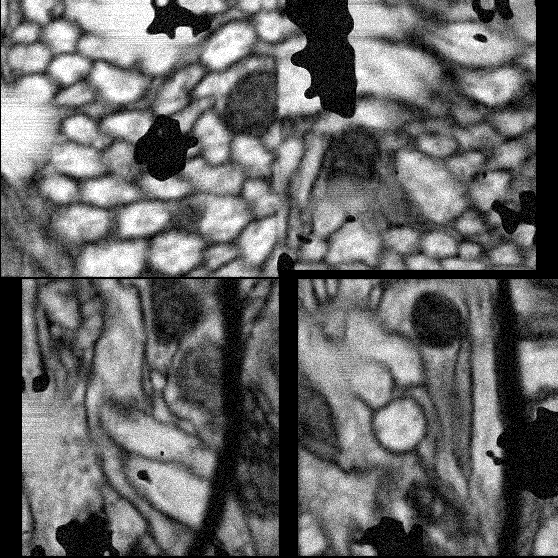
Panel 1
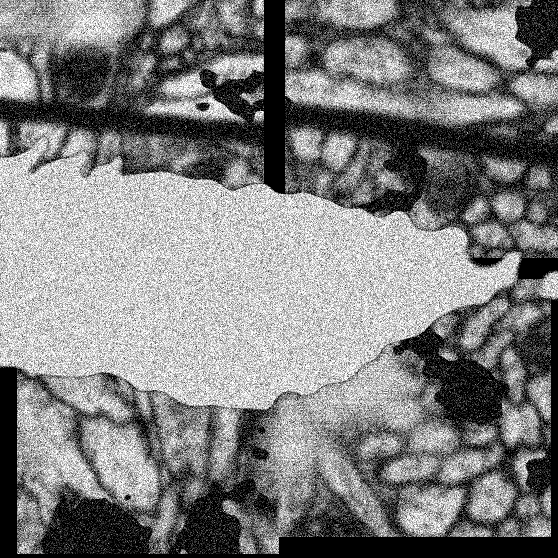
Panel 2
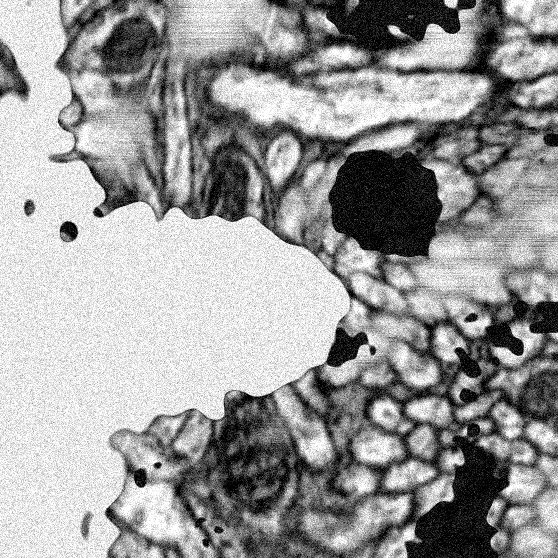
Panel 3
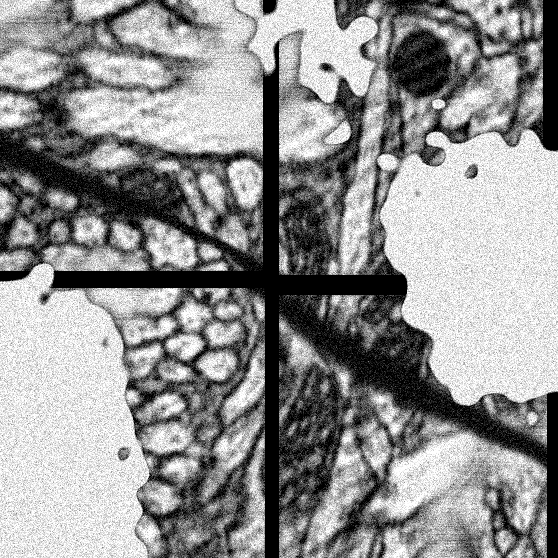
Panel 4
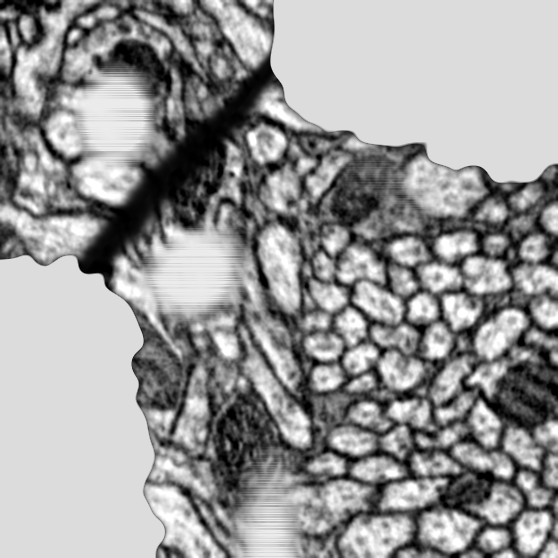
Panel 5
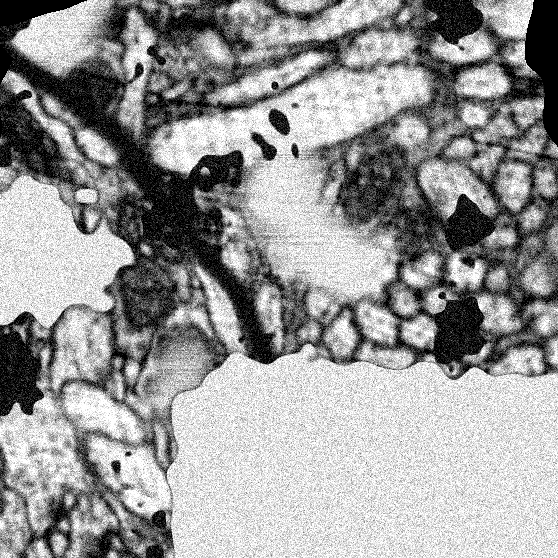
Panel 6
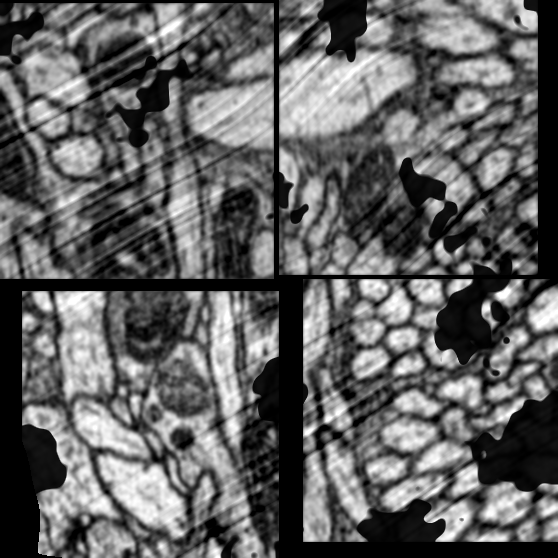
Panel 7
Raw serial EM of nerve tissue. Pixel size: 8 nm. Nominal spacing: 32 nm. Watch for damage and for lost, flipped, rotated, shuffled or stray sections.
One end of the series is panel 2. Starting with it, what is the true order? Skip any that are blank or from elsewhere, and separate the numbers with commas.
2, 7, 6, 4, 1, 3, 5

